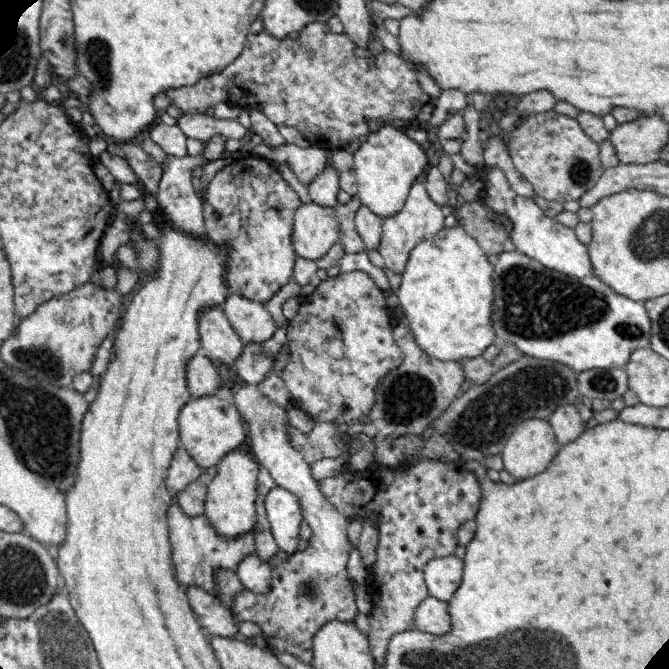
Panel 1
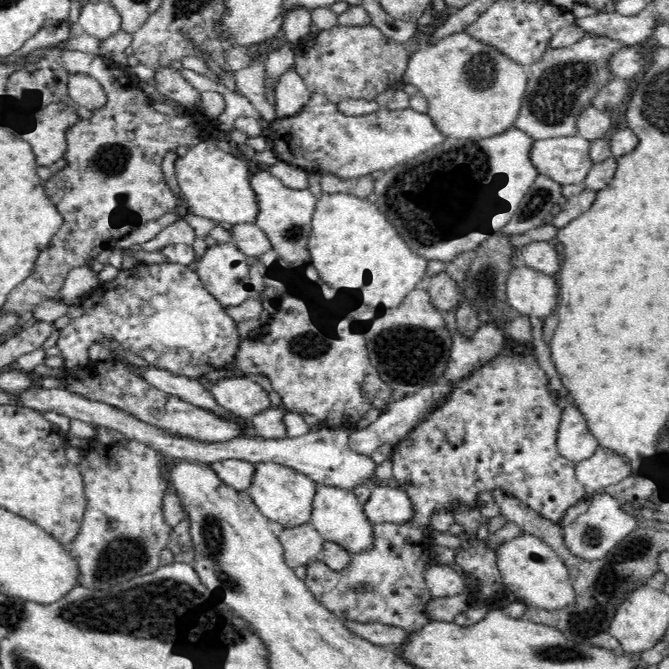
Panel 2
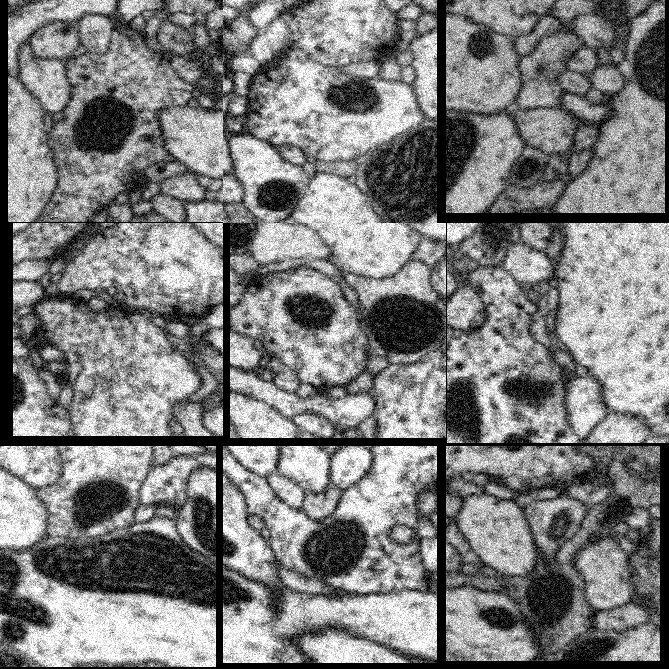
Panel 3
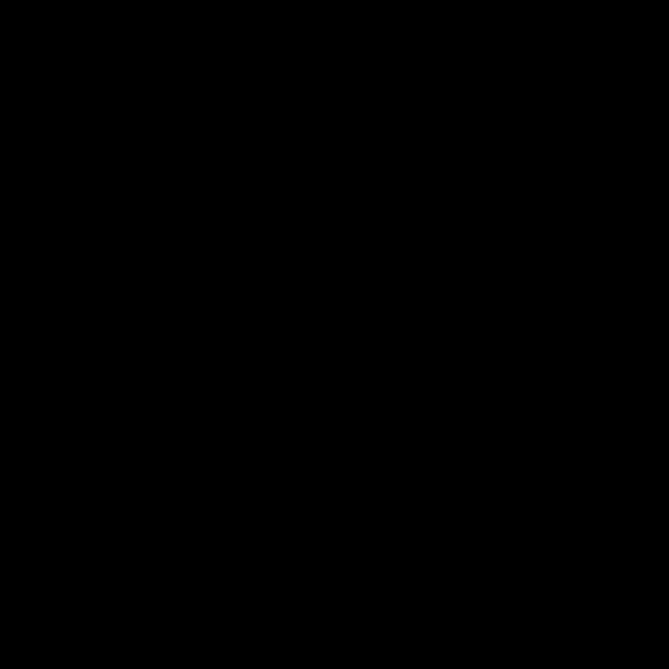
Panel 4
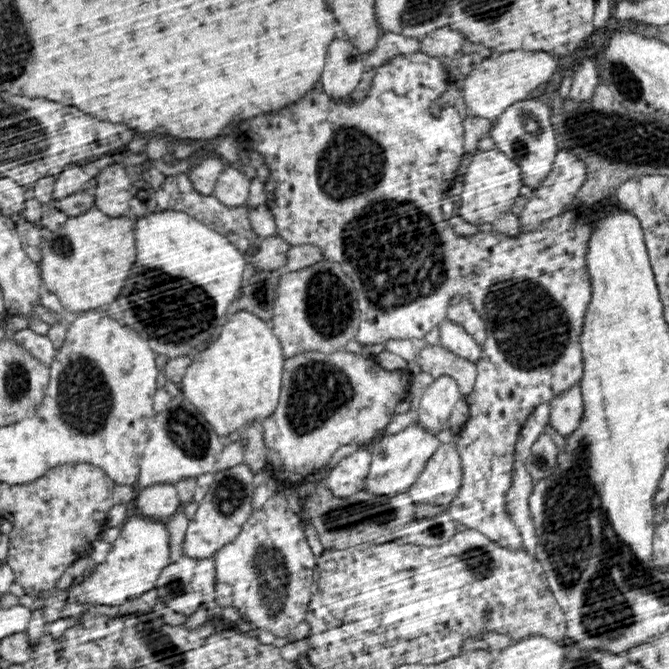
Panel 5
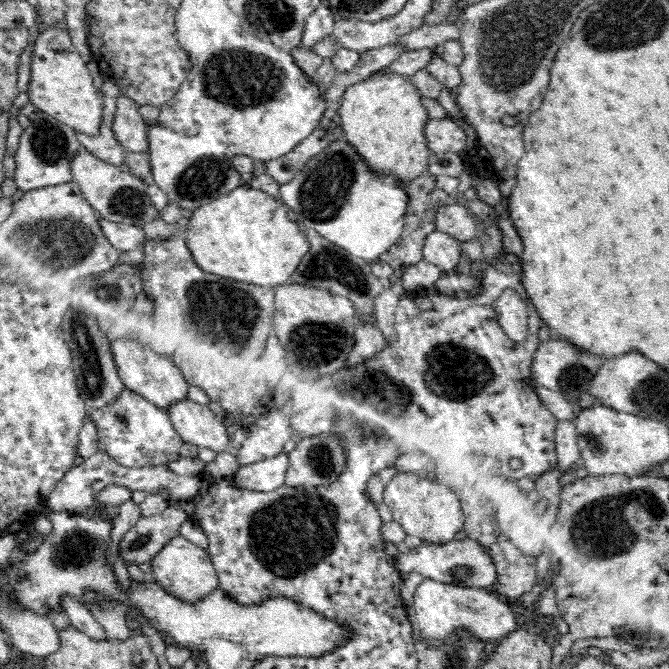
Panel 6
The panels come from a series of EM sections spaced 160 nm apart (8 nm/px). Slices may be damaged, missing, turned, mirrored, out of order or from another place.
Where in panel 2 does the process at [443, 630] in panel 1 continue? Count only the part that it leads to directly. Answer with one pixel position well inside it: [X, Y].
[606, 468]

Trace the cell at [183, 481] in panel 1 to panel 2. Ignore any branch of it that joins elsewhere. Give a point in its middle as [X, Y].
[299, 542]

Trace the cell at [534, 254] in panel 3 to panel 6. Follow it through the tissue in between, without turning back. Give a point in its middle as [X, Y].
[444, 251]

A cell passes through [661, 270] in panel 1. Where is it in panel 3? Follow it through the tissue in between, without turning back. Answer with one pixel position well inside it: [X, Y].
[464, 67]

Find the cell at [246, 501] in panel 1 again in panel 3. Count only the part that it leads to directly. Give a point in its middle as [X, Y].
[302, 460]

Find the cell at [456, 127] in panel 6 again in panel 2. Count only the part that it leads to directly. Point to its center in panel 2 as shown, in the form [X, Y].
[567, 159]

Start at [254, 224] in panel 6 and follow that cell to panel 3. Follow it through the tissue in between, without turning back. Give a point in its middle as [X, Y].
[366, 237]

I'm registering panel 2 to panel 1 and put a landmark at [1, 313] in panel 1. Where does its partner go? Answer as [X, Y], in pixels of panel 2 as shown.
[75, 575]

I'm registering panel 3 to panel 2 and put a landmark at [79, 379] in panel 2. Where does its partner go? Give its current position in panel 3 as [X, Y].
[96, 336]

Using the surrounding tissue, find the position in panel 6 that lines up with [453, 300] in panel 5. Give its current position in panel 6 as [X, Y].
[334, 473]

